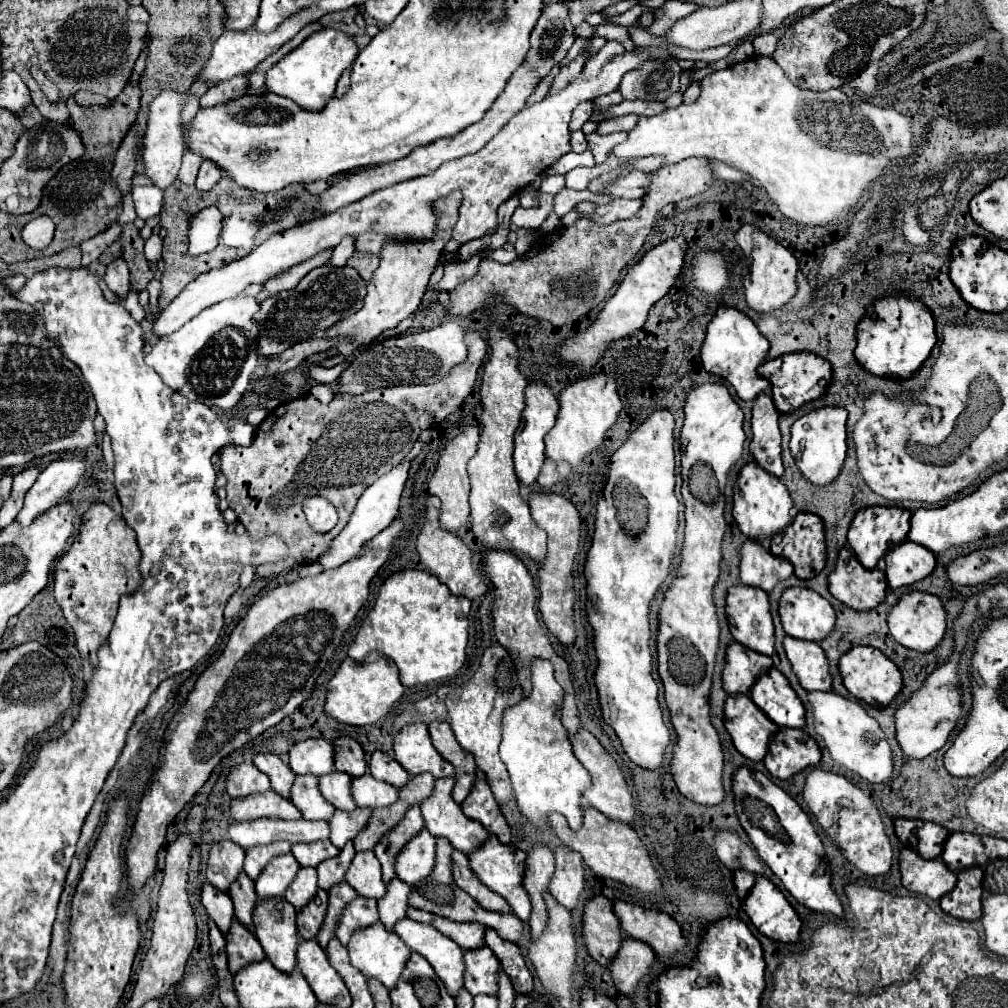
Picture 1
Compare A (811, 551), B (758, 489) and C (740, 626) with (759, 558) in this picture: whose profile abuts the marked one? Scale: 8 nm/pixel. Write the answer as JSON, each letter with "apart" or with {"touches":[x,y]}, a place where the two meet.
{"A":{"touches":[785,558]},"B":{"touches":[755,539]},"C":{"touches":[754,585]}}

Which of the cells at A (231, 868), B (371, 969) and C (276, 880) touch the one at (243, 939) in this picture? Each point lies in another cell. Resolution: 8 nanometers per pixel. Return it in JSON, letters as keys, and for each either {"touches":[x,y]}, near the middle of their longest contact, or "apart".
{"A":"apart","B":"apart","C":"apart"}

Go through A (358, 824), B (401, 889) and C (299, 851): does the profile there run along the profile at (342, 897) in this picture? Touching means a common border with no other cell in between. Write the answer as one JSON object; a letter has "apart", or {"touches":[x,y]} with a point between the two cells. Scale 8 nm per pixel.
{"A":"apart","B":"apart","C":"apart"}

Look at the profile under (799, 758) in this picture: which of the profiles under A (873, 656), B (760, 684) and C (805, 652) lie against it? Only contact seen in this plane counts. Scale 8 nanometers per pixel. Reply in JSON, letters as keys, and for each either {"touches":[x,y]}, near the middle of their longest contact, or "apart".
{"A":"apart","B":{"touches":[791,727]},"C":"apart"}

